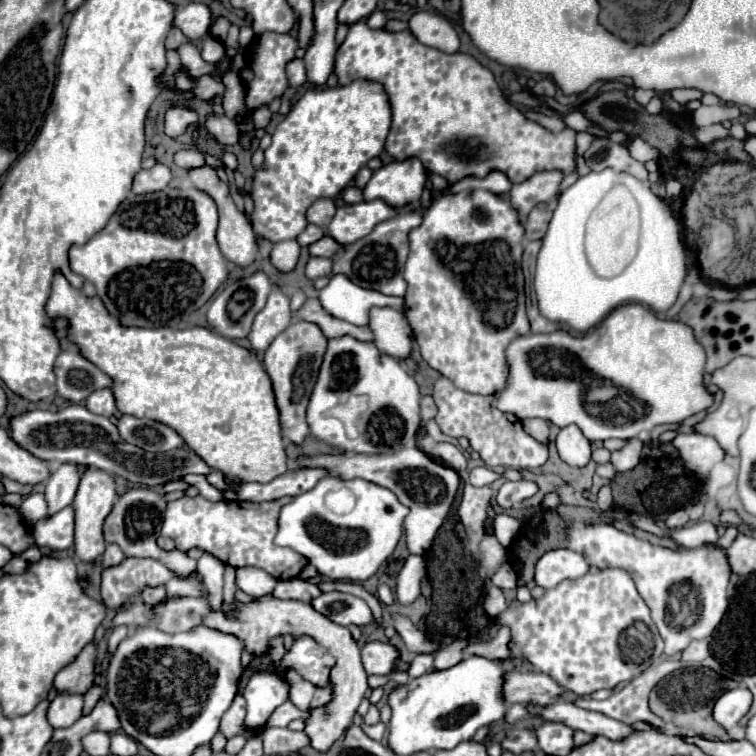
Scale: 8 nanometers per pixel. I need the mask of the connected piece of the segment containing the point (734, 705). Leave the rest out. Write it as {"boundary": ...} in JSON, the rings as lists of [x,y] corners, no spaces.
{"boundary":[[[746,687],[726,691],[714,705],[714,719],[724,729],[732,729],[748,713],[750,705],[752,705],[752,693]]]}

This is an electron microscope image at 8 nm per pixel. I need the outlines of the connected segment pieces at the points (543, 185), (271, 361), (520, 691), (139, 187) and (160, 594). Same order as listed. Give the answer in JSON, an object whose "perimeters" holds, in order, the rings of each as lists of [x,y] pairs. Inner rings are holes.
{"perimeters":[[[[544,171],[544,173],[536,173],[534,177],[530,177],[528,181],[520,183],[520,185],[512,185],[510,203],[512,203],[512,207],[516,207],[522,223],[524,223],[526,215],[538,203],[552,201],[556,197],[562,177],[564,177],[562,171]],[[552,191],[556,191],[556,193],[552,193]]],[[[296,321],[286,331],[282,331],[264,353],[264,369],[272,379],[276,405],[280,409],[282,435],[296,445],[300,445],[310,433],[310,427],[306,423],[306,407],[320,371],[320,363],[324,359],[326,345],[328,339],[322,335],[322,331],[316,325],[306,321]]],[[[506,669],[502,681],[502,699],[506,703],[538,703],[548,705],[564,693],[552,677],[532,669]]],[[[156,163],[150,171],[142,169],[132,183],[132,191],[142,195],[142,193],[152,193],[152,191],[160,191],[170,183],[170,169],[166,165]]],[[[156,587],[156,589],[144,589],[144,593],[142,593],[142,601],[146,601],[146,603],[158,603],[158,601],[164,601],[164,599],[166,599],[164,587]]]]}

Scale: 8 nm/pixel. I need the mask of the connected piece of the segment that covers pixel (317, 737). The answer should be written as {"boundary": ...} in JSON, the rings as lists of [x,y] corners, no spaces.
{"boundary":[[[262,595],[248,603],[240,603],[234,599],[232,609],[226,609],[226,611],[210,609],[208,615],[202,617],[202,625],[240,637],[244,641],[246,649],[254,655],[264,655],[268,649],[268,641],[276,635],[292,635],[292,637],[310,635],[310,637],[314,637],[320,645],[324,645],[336,657],[336,667],[332,669],[332,675],[330,675],[330,685],[334,689],[332,703],[328,703],[326,707],[312,709],[310,717],[306,719],[304,731],[310,737],[310,745],[318,751],[328,751],[330,745],[352,723],[352,715],[356,713],[360,701],[364,699],[364,691],[368,689],[368,683],[366,683],[366,671],[364,671],[362,659],[360,659],[360,645],[352,637],[348,627],[332,623],[326,615],[320,615],[310,603],[292,601],[292,599],[284,601],[284,599],[276,599],[274,595]]]}

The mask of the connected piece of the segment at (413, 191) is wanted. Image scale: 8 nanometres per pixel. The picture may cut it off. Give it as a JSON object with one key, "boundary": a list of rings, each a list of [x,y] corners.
{"boundary":[[[418,159],[392,161],[374,171],[364,187],[364,201],[380,199],[392,209],[414,207],[424,191],[426,171]]]}

